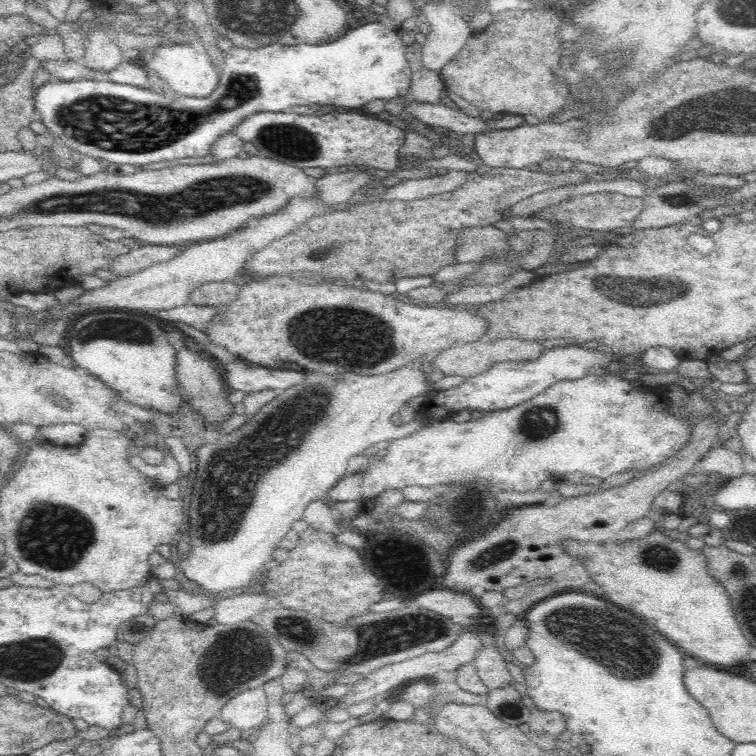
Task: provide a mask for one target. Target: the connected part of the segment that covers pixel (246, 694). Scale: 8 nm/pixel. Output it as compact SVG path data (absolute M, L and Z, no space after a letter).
M260 688L240 692L218 712L219 719L226 726L237 728L245 735L266 722L267 716L267 700Z

